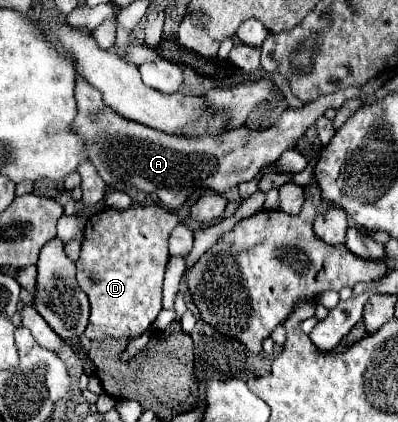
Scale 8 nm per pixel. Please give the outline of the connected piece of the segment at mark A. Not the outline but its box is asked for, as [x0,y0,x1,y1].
[73,77,361,209]

